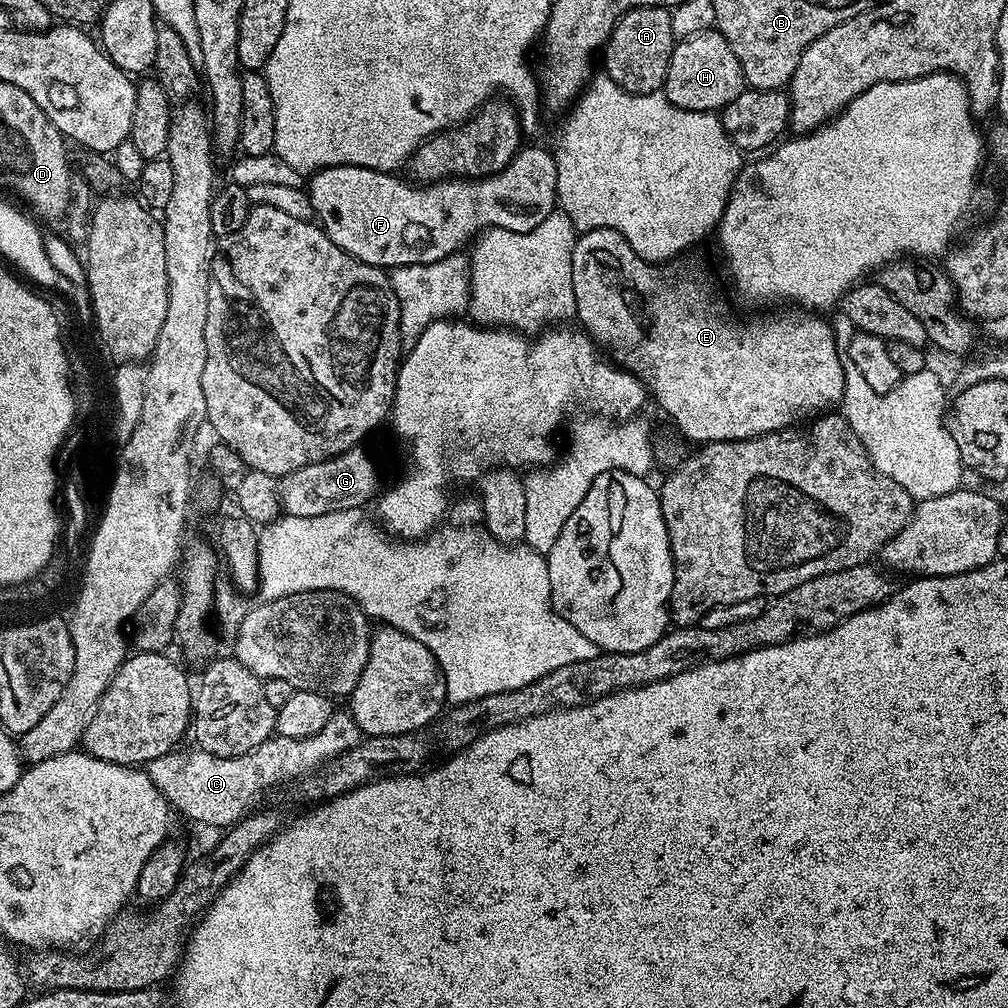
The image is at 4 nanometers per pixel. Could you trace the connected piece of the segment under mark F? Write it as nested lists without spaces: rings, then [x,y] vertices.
[[[528,146],[521,147],[513,160],[502,170],[479,178],[445,178],[423,184],[420,182],[409,182],[407,179],[405,179],[406,181],[399,180],[396,174],[392,172],[379,172],[373,168],[343,164],[342,166],[321,168],[311,173],[309,180],[312,181],[308,184],[308,200],[312,203],[313,210],[316,211],[317,217],[315,216],[315,219],[318,221],[320,227],[323,228],[324,233],[330,238],[330,242],[334,242],[334,246],[346,250],[346,254],[350,254],[367,264],[373,264],[375,268],[383,268],[385,270],[400,268],[406,264],[429,264],[430,262],[444,260],[447,256],[455,255],[468,239],[471,241],[477,234],[483,233],[488,229],[499,230],[501,232],[534,232],[543,229],[550,217],[555,213],[552,211],[557,211],[558,208],[558,170],[556,169],[556,157],[549,149],[547,152],[544,148],[528,148]]]

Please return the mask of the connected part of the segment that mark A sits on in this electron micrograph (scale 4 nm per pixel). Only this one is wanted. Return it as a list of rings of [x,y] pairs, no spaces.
[[[642,6],[632,8],[614,26],[610,38],[603,46],[603,75],[622,86],[630,94],[650,94],[664,87],[666,70],[670,66],[672,50],[677,42],[672,29],[672,13],[668,8]]]

